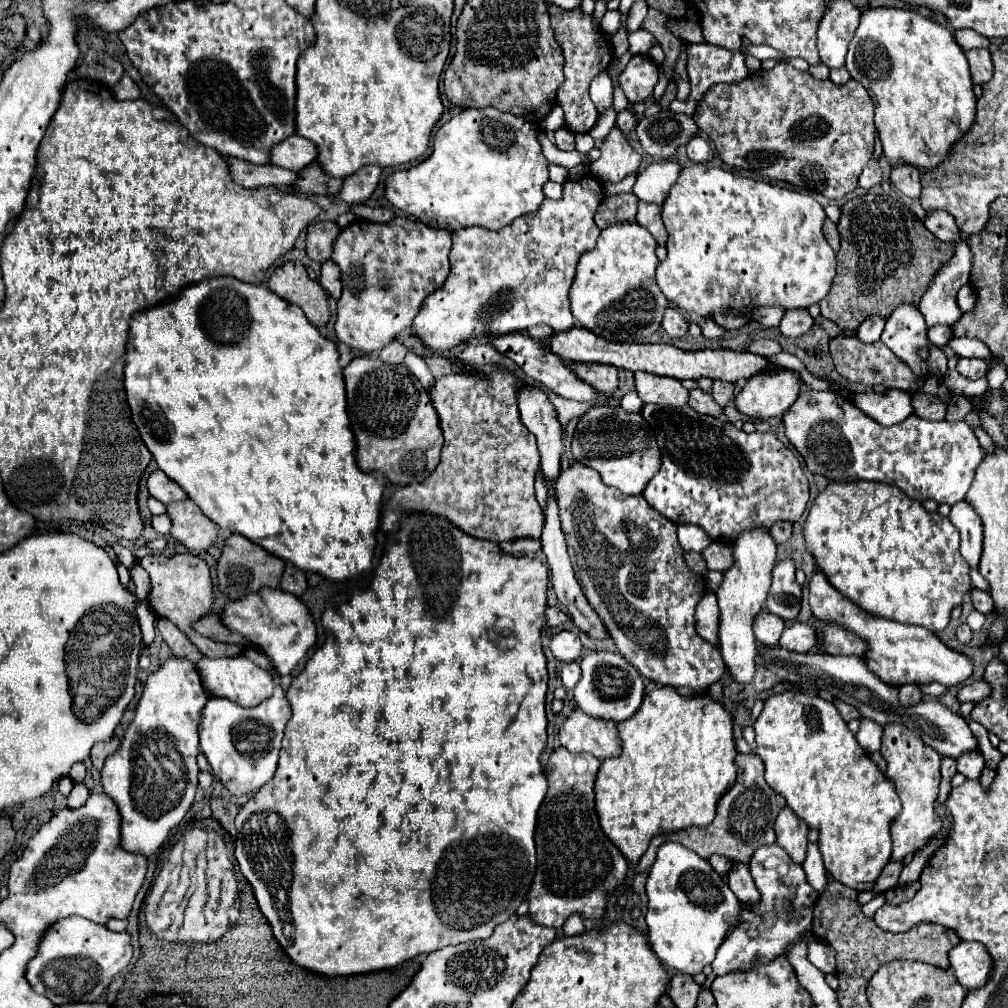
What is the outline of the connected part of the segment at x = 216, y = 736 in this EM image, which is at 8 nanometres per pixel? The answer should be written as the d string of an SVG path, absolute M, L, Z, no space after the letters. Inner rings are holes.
M247 646L243 654L257 666L263 666L263 670L271 672L275 682L273 696L255 708L243 708L239 704L229 702L227 698L209 698L203 710L203 720L199 724L203 754L209 760L217 780L235 796L255 794L265 782L269 782L275 776L283 730L291 718L289 700L281 688L281 678L273 668L271 660L267 660L267 656L257 646Z

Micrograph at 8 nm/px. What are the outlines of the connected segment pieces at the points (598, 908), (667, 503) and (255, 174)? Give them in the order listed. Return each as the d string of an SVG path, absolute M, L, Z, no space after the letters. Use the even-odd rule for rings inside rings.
M565 746L553 750L547 760L547 796L539 808L535 846L537 870L527 892L529 914L533 924L561 928L565 920L579 912L585 920L601 920L607 898L623 884L627 860L611 844L599 826L595 812L595 776L601 762L591 754L573 754Z
M643 404L641 416L653 426L657 446L661 450L661 470L649 480L643 498L657 512L675 524L697 524L711 540L733 544L741 532L765 528L775 522L797 522L809 500L809 484L797 456L775 436L775 432L743 432L719 418L703 416L691 406L663 408L659 404Z
M225 156L225 162L231 170L233 182L243 188L291 186L291 180L295 180L295 174L291 170L279 168L273 164L253 164L247 160L233 158L233 156Z

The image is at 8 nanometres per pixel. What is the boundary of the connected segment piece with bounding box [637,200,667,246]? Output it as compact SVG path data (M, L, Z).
M641 200L637 220L645 228L649 228L649 232L653 232L657 244L663 246L667 242L667 230L665 230L665 224L661 220L661 206L659 204L649 204L649 202Z

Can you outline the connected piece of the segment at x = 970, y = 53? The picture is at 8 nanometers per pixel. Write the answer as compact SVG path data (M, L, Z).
M989 48L979 50L967 50L965 52L971 68L971 76L975 84L985 84L993 76L993 64L991 64L991 52Z

